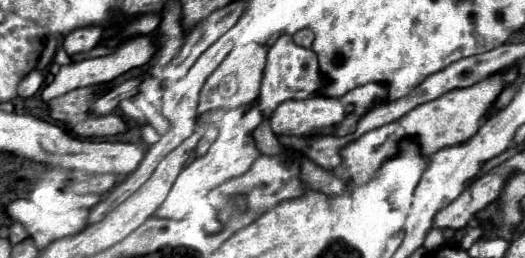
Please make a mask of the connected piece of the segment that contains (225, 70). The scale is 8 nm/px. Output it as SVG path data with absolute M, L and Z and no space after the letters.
M250 43L250 45L242 45L242 47L234 45L232 51L226 55L226 59L218 65L218 69L206 79L206 83L200 91L198 113L206 113L210 109L234 109L234 107L254 101L260 91L266 53L268 53L268 47L258 45L258 43Z

